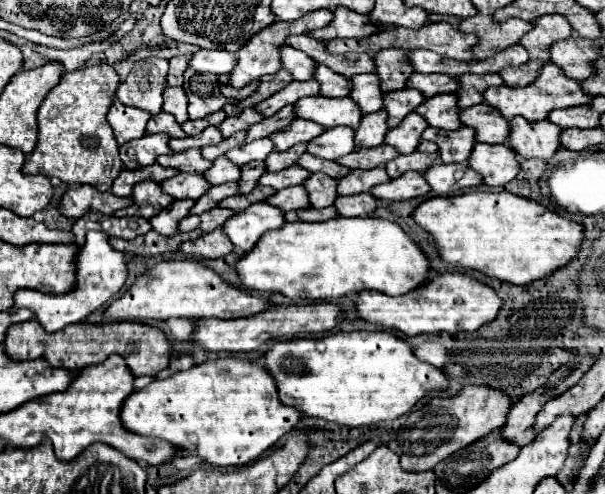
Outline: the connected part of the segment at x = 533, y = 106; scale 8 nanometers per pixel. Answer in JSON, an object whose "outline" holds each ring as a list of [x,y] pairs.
{"outline":[[[545,63],[545,67],[541,67],[541,75],[537,75],[535,83],[529,87],[489,87],[485,93],[485,103],[489,103],[491,107],[495,107],[497,111],[501,111],[501,115],[505,119],[513,119],[517,115],[529,119],[529,121],[543,121],[547,119],[549,111],[553,109],[567,109],[567,107],[575,107],[575,105],[585,105],[589,103],[589,95],[581,91],[579,83],[565,77],[563,71],[559,67],[555,67],[553,63]]]}

